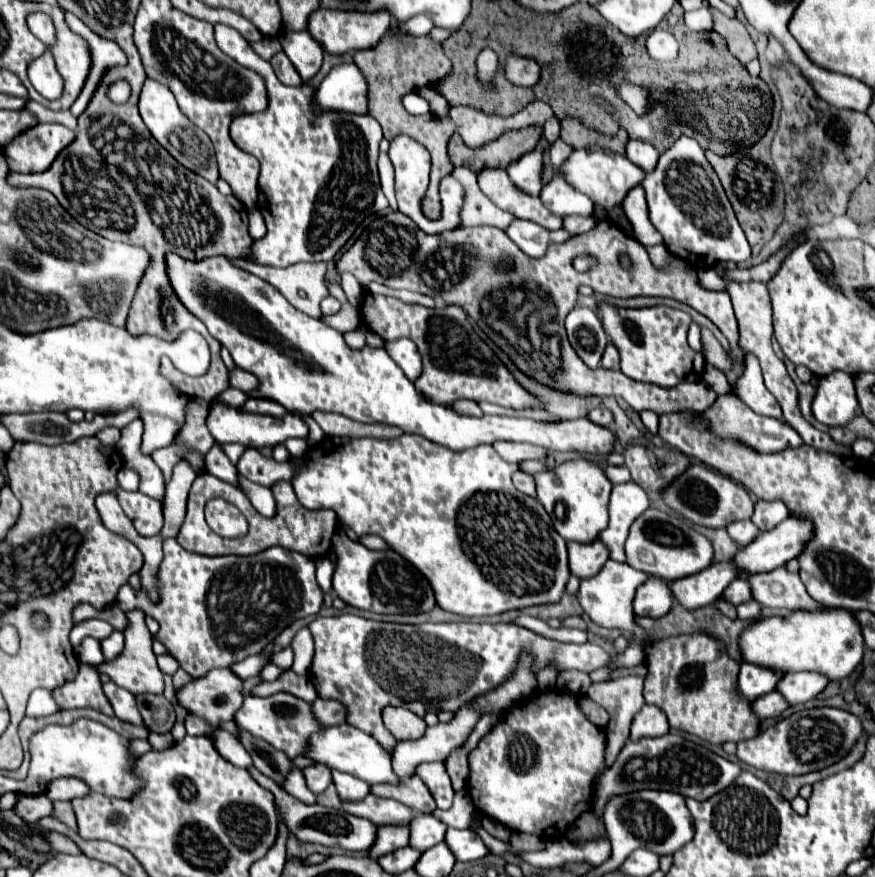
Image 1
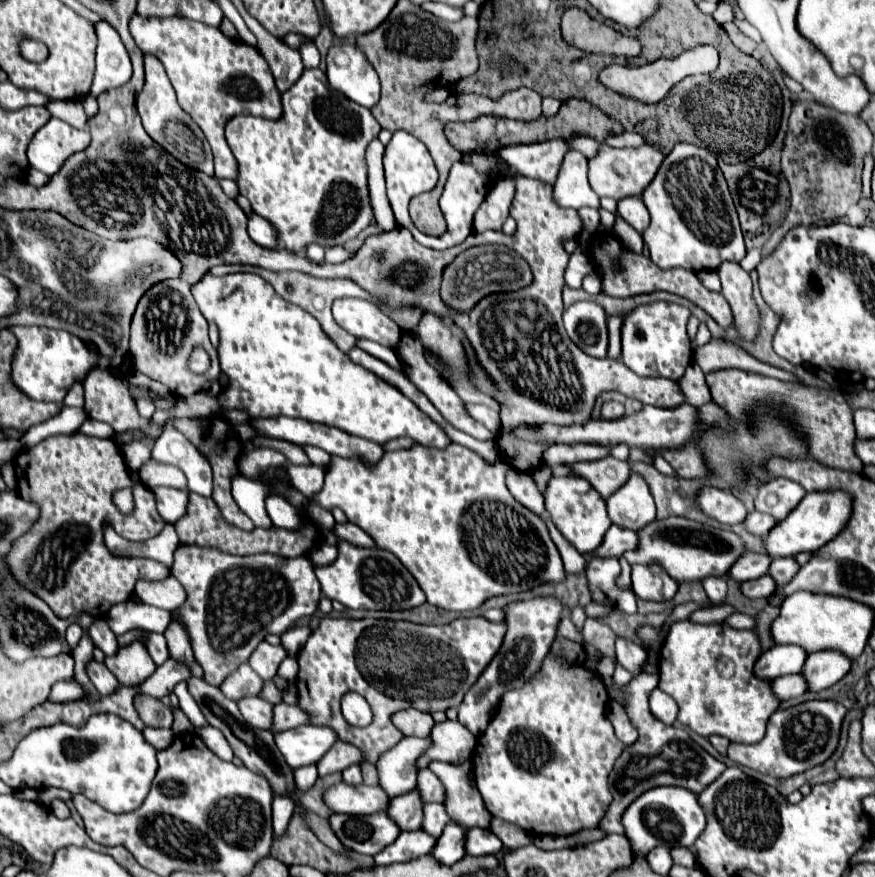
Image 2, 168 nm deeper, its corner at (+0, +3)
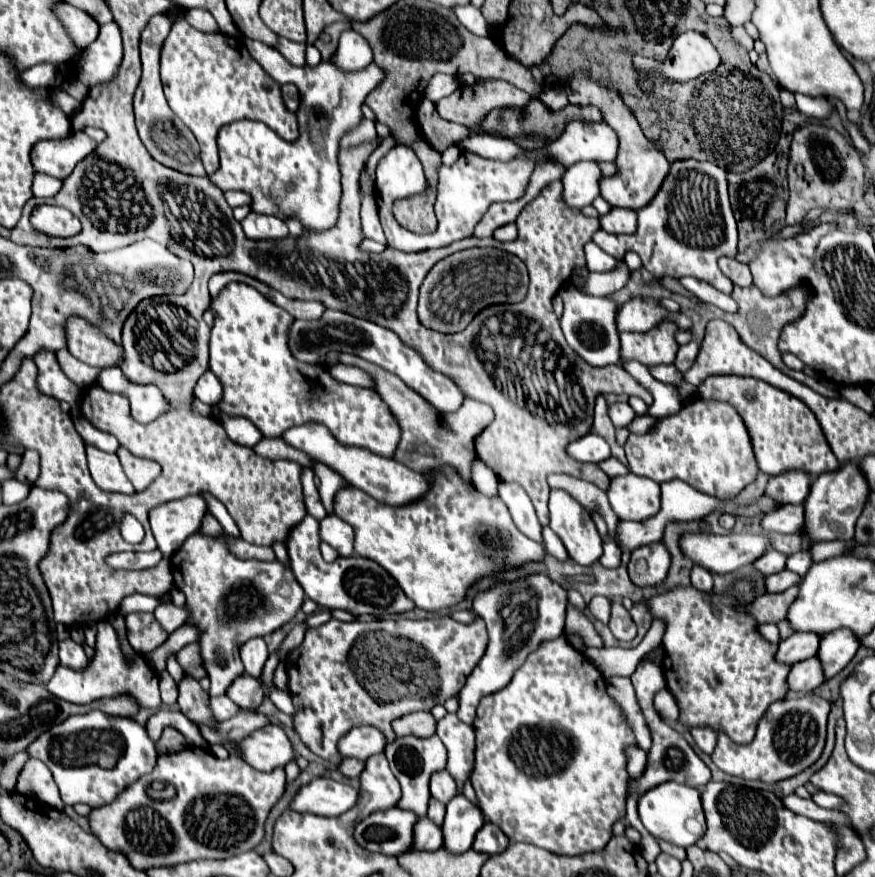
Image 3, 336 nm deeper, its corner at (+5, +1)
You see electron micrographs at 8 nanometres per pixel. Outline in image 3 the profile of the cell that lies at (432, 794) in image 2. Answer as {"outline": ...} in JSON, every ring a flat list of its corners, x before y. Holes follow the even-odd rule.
{"outline":[[446,770,432,774,430,794,432,794,432,798,436,798,438,802,444,802,444,804,448,804,456,796,456,782,452,780,452,776]]}

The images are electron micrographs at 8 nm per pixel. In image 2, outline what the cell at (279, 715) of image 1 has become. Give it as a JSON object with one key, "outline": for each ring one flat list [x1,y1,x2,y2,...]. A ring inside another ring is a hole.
{"outline":[[253,696,253,698,237,700,237,706,239,706,245,722,249,722,255,728,261,728,261,730,269,728,271,716,273,716,273,704,271,702,263,700,259,696]]}

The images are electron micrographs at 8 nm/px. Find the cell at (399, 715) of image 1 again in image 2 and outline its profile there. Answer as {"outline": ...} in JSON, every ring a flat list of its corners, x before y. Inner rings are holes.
{"outline":[[413,708,393,714,391,720,405,736,417,736,417,738,427,738,435,724,429,712,421,712,421,710,413,710]]}

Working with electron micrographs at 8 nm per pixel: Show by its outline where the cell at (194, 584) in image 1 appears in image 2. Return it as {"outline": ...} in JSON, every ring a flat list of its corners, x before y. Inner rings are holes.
{"outline":[[179,546,173,576,187,592,185,604,173,612,173,618,181,614,185,620,195,660,205,672,205,682,213,686,247,662,267,634,281,636,295,620,315,614,321,598,319,580,305,556,293,560,273,554,233,556,217,548]]}

